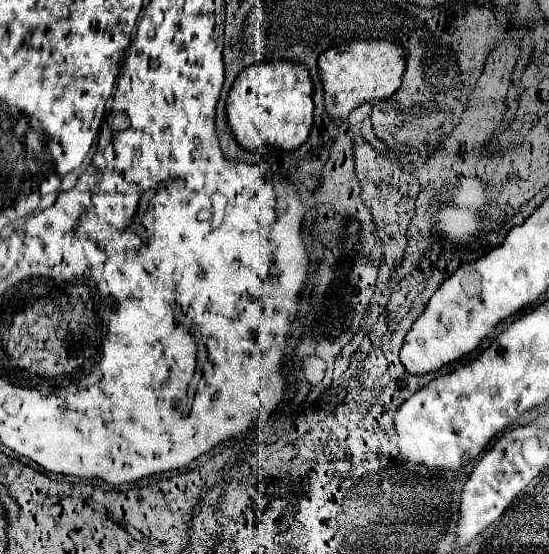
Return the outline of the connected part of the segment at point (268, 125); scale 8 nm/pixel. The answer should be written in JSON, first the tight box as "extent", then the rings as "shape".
{"extent":[226,60,314,150],"shape":[[[278,60],[270,64],[252,64],[244,68],[226,102],[228,122],[236,140],[248,148],[258,150],[262,146],[278,146],[282,150],[296,150],[306,142],[314,126],[314,84],[308,68],[300,62]]]}

